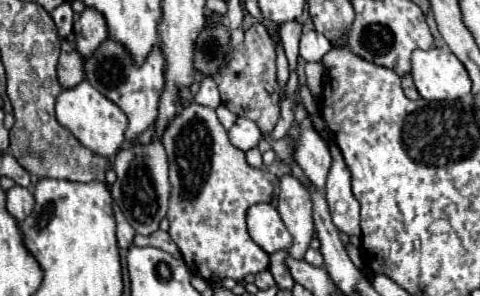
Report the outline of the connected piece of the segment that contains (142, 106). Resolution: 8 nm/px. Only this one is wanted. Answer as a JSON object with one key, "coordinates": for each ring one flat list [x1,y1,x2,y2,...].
{"coordinates":[[104,40,104,44,92,54,92,58,86,60,84,72,86,72,86,80,128,116,126,140,136,142,138,136,150,124,154,124,158,112,158,100,164,88,164,58,160,46,154,46,154,50,150,52,150,56,142,66,134,66,130,54,118,42]]}

